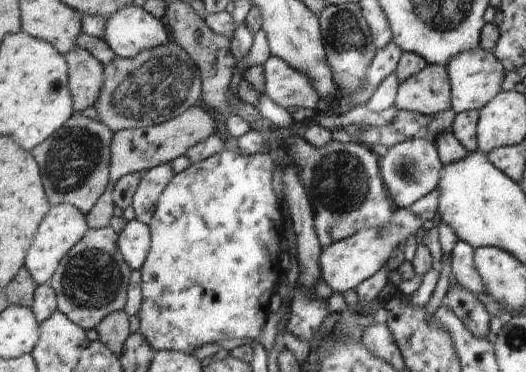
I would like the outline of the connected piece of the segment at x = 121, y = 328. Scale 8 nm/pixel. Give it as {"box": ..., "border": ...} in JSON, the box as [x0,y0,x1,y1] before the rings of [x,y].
{"box":[95,310,130,355],"border":[[[124,310],[110,313],[96,326],[95,330],[98,333],[98,340],[104,343],[104,346],[121,355],[123,353],[123,346],[130,336],[129,316]]]}

